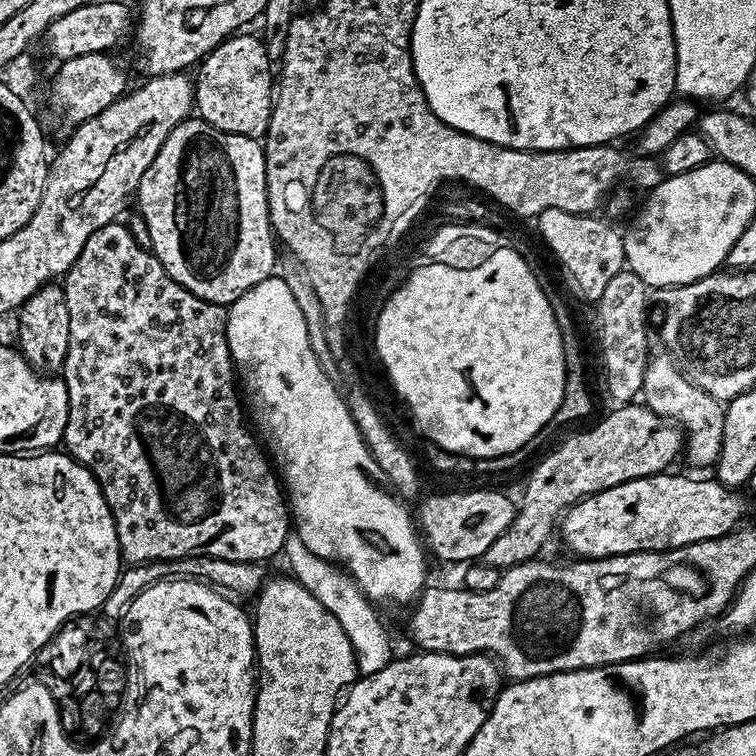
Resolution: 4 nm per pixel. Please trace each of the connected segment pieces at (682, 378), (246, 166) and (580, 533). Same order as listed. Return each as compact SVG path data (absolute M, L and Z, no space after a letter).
M653 355L648 361L642 403L644 407L654 410L654 414L679 425L686 437L683 455L688 455L688 460L694 467L711 469L722 450L725 405L692 383L671 355L663 355Z
M199 118L183 120L174 130L170 130L170 134L166 138L166 142L162 142L154 162L150 162L146 174L142 174L138 189L139 200L140 212L144 215L145 226L148 227L149 241L147 240L147 243L150 245L150 251L162 262L166 274L170 274L170 278L174 278L174 282L178 282L186 290L190 290L190 294L194 294L206 302L230 306L238 298L242 298L242 294L246 294L251 288L258 286L258 282L262 282L277 271L276 248L278 249L278 244L274 239L272 223L268 217L266 162L264 161L264 149L259 139L223 132Z
M672 474L643 476L587 496L564 513L558 525L559 535L564 535L569 550L577 552L574 553L577 557L600 560L604 556L625 556L631 552L668 552L694 542L722 538L745 519L744 500L739 491L726 487L715 478L691 480L688 476L668 475Z

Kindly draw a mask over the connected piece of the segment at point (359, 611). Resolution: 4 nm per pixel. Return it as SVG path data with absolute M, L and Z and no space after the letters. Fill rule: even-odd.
M295 532L289 533L287 542L284 544L284 558L287 558L292 569L293 577L299 581L304 588L310 590L318 602L322 602L330 614L338 618L339 625L346 630L350 638L352 649L355 652L356 668L361 675L377 673L393 659L394 652L388 638L388 634L378 618L378 611L371 601L360 591L357 582L349 573L335 565L311 554L302 542L302 538Z

